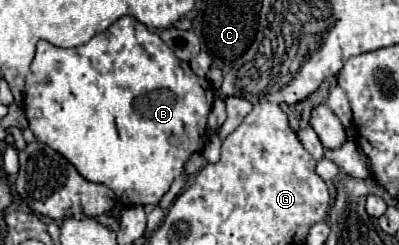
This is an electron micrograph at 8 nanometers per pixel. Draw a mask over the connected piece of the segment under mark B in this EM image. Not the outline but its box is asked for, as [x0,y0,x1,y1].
[23,16,211,206]

